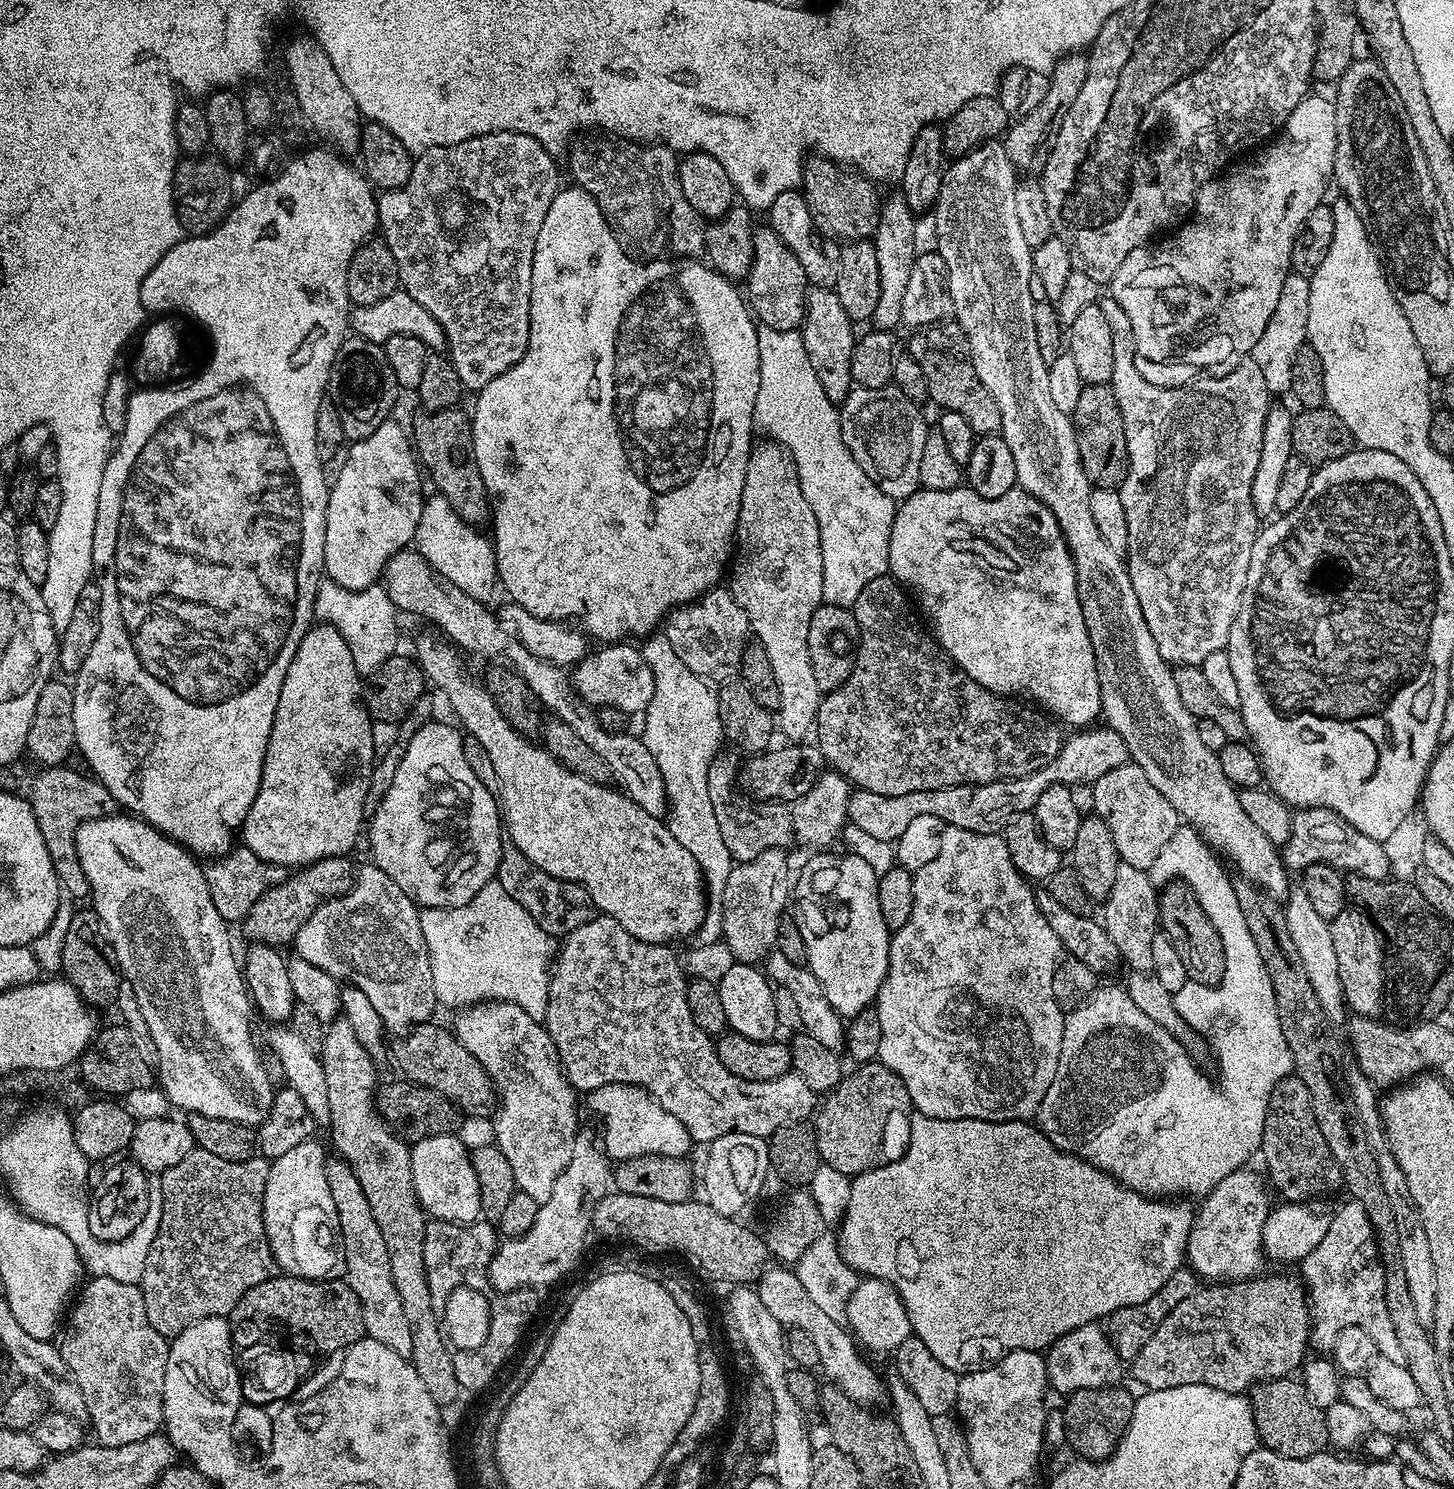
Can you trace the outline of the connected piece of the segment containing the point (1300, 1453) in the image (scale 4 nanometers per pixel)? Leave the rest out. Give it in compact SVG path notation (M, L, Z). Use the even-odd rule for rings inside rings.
M1296 1378L1264 1380L1250 1389L1252 1413L1259 1443L1282 1458L1310 1458L1329 1447L1324 1409L1310 1402L1303 1383Z

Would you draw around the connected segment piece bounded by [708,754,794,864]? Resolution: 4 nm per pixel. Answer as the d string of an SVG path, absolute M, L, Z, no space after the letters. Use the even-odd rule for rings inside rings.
M717 755L710 766L708 785L710 786L710 806L714 806L714 818L718 818L718 830L726 850L730 850L733 861L745 864L758 854L771 848L787 849L794 840L792 813L789 805L774 800L757 800L747 794L735 792L728 784L738 780L738 763L732 756Z

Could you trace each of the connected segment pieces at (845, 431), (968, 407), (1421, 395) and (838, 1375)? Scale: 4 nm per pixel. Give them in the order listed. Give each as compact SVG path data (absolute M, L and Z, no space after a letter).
M894 386L882 388L853 387L839 405L842 442L854 454L854 462L866 470L870 482L897 502L914 495L920 488L918 466L922 459L922 445L930 431L924 421L921 405L915 404Z
M955 322L928 324L924 328L915 329L911 335L908 344L906 340L906 352L907 355L914 358L914 362L918 362L918 366L922 366L922 374L926 374L928 400L936 403L937 409L962 414L962 418L966 418L966 422L970 422L970 426L980 436L999 433L1002 426L1002 414L998 410L998 402L990 394L990 390L986 390L986 386L982 386L978 374L974 374L974 362L970 354L968 335L960 329L959 324Z
M1333 199L1331 205L1334 214L1334 239L1330 242L1330 250L1326 250L1326 259L1322 261L1322 266L1318 266L1316 273L1310 277L1307 337L1307 343L1311 344L1314 350L1318 350L1318 358L1322 358L1322 374L1326 382L1325 405L1334 414L1338 414L1338 418L1342 418L1342 422L1346 422L1346 426L1352 430L1353 441L1359 447L1386 450L1387 452L1391 448L1400 448L1400 458L1404 456L1426 456L1428 451L1432 449L1429 445L1430 434L1428 431L1430 430L1430 418L1434 411L1434 403L1432 404L1432 396L1428 393L1430 373L1426 362L1422 358L1422 350L1418 346L1418 342L1412 338L1412 332L1408 329L1408 323L1406 322L1406 314L1402 314L1402 310L1392 293L1392 288L1388 285L1388 276L1384 273L1384 265L1368 232L1362 226L1362 218L1358 218L1354 206L1350 206L1350 202L1346 199Z
M772 1266L765 1271L758 1281L758 1291L762 1298L762 1306L778 1318L778 1322L788 1328L806 1330L810 1334L810 1339L814 1342L814 1347L818 1349L820 1359L819 1371L828 1375L827 1379L841 1388L844 1393L854 1402L865 1406L876 1406L876 1403L886 1396L886 1384L876 1372L871 1372L864 1365L862 1357L856 1353L857 1343L849 1334L849 1331L830 1314L825 1312L810 1299L810 1294L806 1294L802 1282L798 1282L795 1271L788 1266Z

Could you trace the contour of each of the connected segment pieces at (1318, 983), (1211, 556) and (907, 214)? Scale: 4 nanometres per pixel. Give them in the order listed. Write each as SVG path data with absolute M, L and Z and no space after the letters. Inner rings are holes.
M1300 886L1293 887L1289 891L1284 904L1284 913L1290 938L1294 938L1294 946L1302 958L1302 967L1310 978L1310 986L1314 986L1314 994L1317 995L1322 1010L1326 1010L1326 1018L1333 1026L1343 1025L1346 1020L1346 1005L1342 978L1338 978L1338 957L1334 951L1334 938L1330 938L1330 922L1315 912L1309 895Z
M1110 294L1099 301L1102 314L1106 314L1106 322L1110 322L1110 334L1114 334L1114 374L1110 381L1114 390L1114 398L1118 398L1118 410L1122 410L1122 426L1126 426L1126 450L1128 451L1128 473L1118 491L1122 498L1122 506L1126 509L1126 526L1128 527L1128 547L1126 563L1130 582L1134 586L1134 594L1138 594L1138 606L1142 606L1142 618L1146 618L1146 626L1150 626L1150 634L1154 634L1154 642L1158 642L1158 654L1167 664L1201 664L1208 655L1227 649L1230 638L1230 626L1234 626L1234 618L1238 614L1238 606L1242 598L1242 590L1246 586L1246 570L1250 570L1250 554L1254 550L1258 531L1258 514L1254 510L1251 487L1254 486L1254 470L1258 470L1258 458L1262 455L1262 430L1266 426L1266 414L1270 407L1270 393L1262 371L1250 358L1240 361L1234 370L1224 376L1209 376L1197 379L1180 388L1163 388L1154 386L1142 378L1136 365L1136 347L1134 346L1134 330L1130 330L1130 318L1126 318L1126 310L1118 306L1118 302Z
M896 190L893 196L885 195L880 202L880 217L874 243L878 254L878 278L882 282L882 290L878 294L878 306L874 306L874 314L871 323L880 330L895 329L902 321L902 297L906 294L906 285L910 283L910 270L914 270L914 262L918 255L916 248L916 220L917 217L910 210L903 191Z

